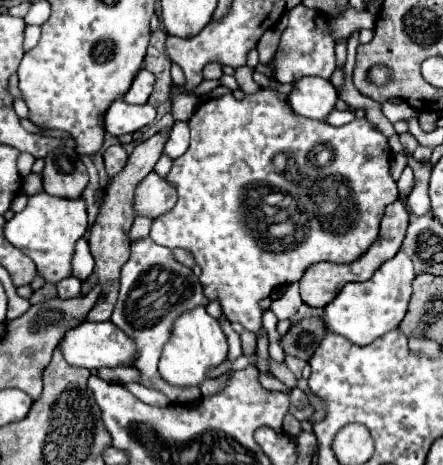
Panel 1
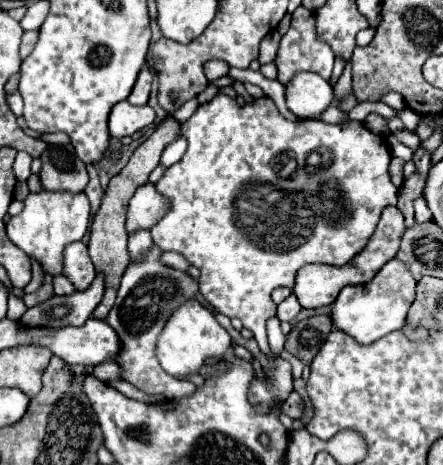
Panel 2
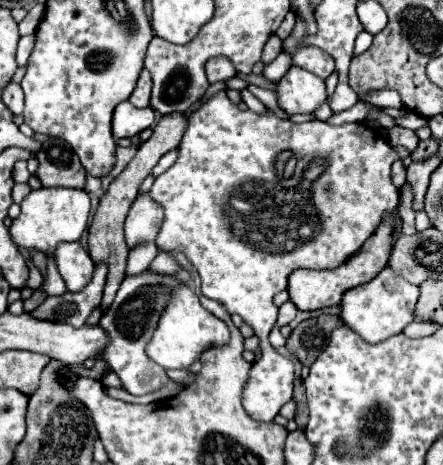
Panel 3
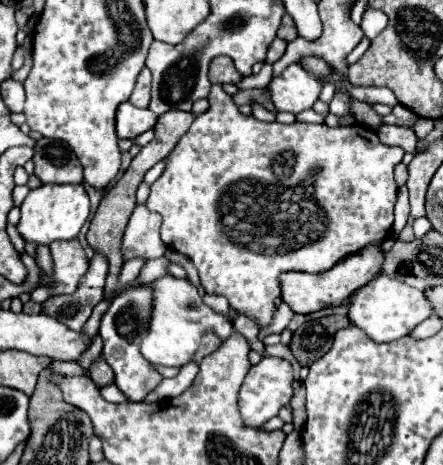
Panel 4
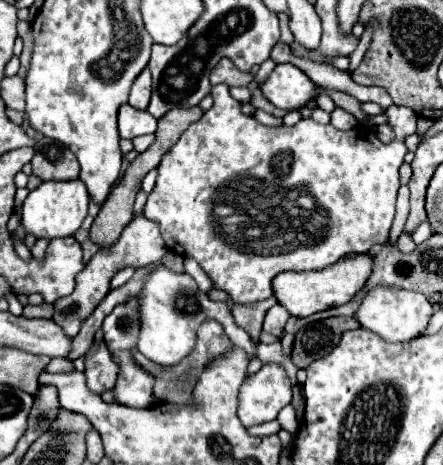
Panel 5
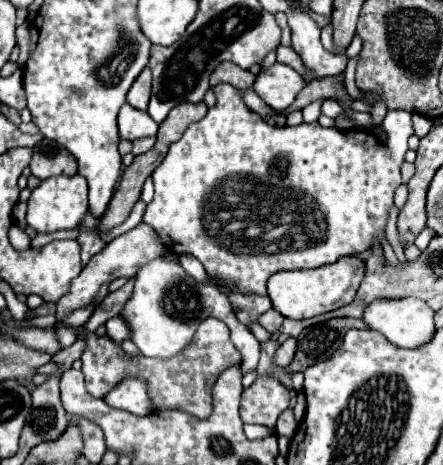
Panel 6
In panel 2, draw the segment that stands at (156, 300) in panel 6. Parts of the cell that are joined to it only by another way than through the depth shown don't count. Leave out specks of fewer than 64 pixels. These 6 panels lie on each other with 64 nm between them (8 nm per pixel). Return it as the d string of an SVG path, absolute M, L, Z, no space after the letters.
M188 298L166 320L164 330L160 332L156 342L156 358L170 376L186 376L196 374L206 358L220 358L230 344L232 344L230 334L218 324L214 314L200 306L196 298Z

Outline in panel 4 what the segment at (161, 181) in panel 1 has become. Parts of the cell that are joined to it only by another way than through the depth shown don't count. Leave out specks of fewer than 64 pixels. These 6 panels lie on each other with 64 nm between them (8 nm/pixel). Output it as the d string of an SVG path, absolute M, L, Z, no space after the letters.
M136 206L122 238L122 258L152 260L166 254L166 246L160 240L160 216L146 206Z

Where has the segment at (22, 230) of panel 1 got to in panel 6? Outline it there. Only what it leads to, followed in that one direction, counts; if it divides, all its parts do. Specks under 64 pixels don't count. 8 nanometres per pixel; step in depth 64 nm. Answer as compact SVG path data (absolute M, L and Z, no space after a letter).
M80 174L74 176L50 176L42 180L38 188L32 190L28 200L28 214L26 222L36 232L56 232L56 230L70 230L78 226L88 212L88 184L86 178Z

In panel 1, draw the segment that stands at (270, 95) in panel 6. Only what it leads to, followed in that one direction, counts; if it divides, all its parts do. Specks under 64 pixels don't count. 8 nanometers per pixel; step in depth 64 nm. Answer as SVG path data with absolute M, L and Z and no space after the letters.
M304 76L300 80L296 80L292 84L292 92L288 94L288 104L290 108L300 114L300 116L306 116L306 118L312 118L312 120L326 120L326 116L334 110L334 104L338 100L338 94L336 94L336 88L320 78L320 76Z

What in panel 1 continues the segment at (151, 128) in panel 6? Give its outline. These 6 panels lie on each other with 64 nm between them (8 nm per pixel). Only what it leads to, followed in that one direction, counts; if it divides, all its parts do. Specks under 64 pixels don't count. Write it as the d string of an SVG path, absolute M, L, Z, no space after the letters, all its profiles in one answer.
M116 100L106 112L104 126L106 126L106 132L110 132L114 136L122 136L122 134L136 132L150 122L152 122L150 104L132 106L132 104L126 104L124 100Z

